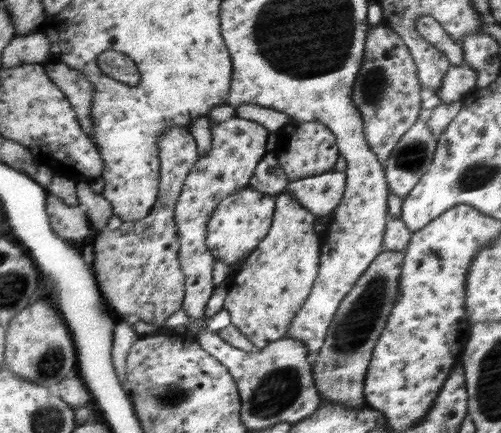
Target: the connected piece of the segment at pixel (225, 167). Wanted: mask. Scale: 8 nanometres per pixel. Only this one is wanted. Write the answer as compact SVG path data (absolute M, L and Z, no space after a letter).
M234 117L217 123L211 128L212 145L210 149L199 155L198 161L194 163L190 174L186 176L182 192L180 193L176 208L174 209L174 220L176 220L176 235L180 240L178 247L178 262L185 278L185 295L181 308L192 317L194 321L204 315L204 308L215 286L213 284L212 270L214 270L215 256L207 246L207 227L212 218L212 211L216 210L222 199L240 190L250 183L251 176L255 174L255 169L262 162L268 145L268 128L258 121L246 120L244 117Z

